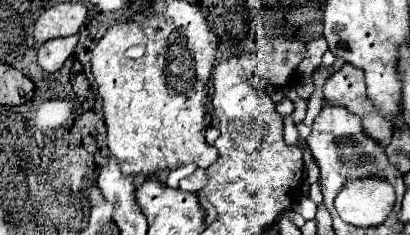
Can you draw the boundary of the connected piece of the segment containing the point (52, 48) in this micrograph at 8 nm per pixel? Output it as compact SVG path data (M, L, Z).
M66 36L66 38L54 38L48 40L40 46L38 50L38 64L46 70L46 72L56 72L64 66L64 62L70 58L70 54L74 52L74 46L78 42L78 36Z

